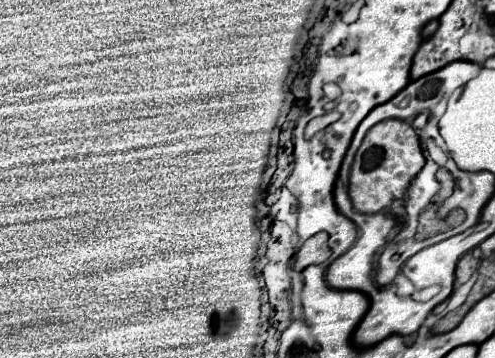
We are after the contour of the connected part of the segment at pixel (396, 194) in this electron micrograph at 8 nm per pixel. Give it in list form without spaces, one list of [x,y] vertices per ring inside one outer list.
[[[387,119],[377,123],[367,131],[353,167],[349,181],[349,195],[359,213],[377,213],[389,207],[395,199],[405,197],[407,187],[415,179],[415,175],[423,169],[425,155],[421,149],[421,141],[413,127],[401,119]]]

